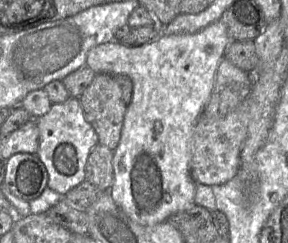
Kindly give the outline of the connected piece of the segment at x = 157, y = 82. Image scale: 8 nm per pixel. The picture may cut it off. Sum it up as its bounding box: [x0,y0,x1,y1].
[86,20,229,225]

